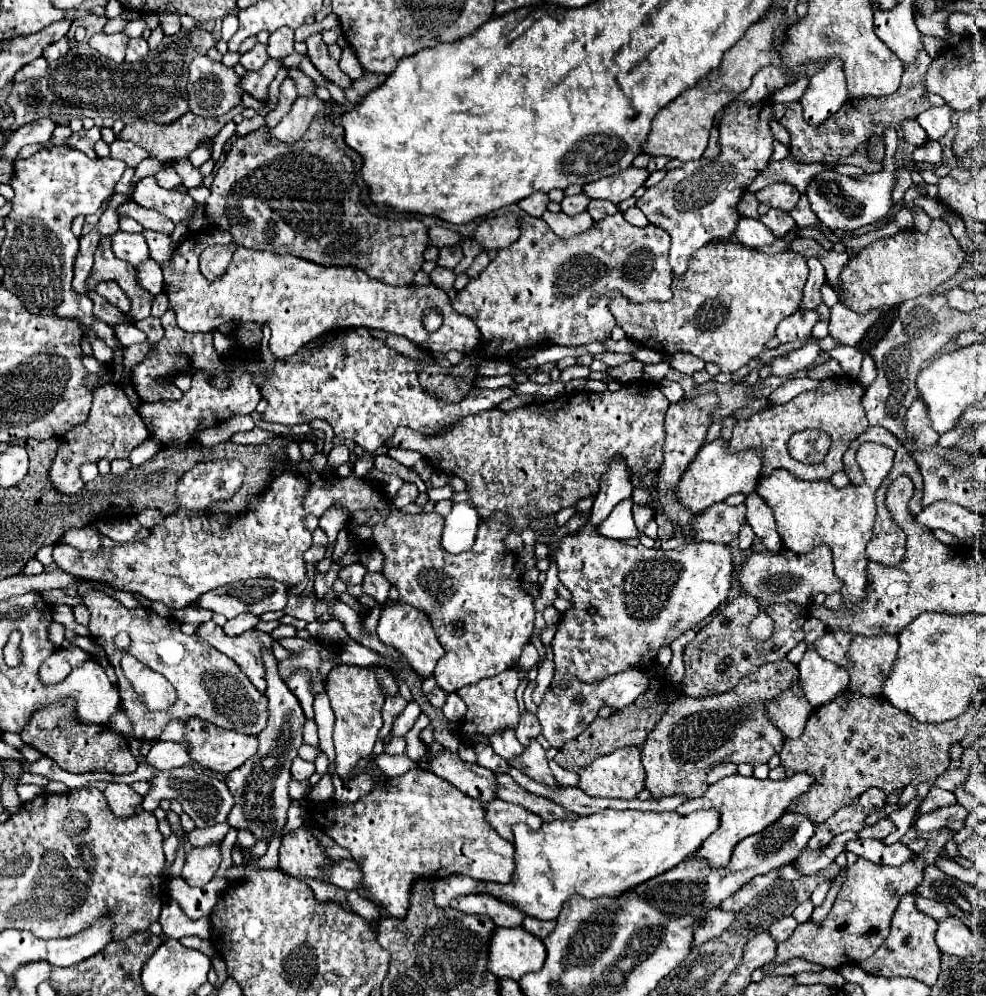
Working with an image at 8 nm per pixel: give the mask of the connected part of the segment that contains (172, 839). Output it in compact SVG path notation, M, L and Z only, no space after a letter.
M171 834L171 836L165 840L165 856L167 856L165 874L169 874L169 872L167 872L167 868L169 868L169 864L171 864L171 862L173 862L173 858L175 858L175 848L177 848L177 844L179 844L177 834Z

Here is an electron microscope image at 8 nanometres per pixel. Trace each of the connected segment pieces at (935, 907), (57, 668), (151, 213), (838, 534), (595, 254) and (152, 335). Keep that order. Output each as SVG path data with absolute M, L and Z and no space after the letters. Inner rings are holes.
M915 894L915 904L917 904L917 908L919 908L921 912L925 912L927 916L931 916L931 918L935 918L935 920L941 920L941 918L949 916L949 910L947 910L943 904L933 902L933 900L927 900L927 898L923 898L921 894Z
M77 646L59 648L57 654L49 656L41 666L41 682L45 684L57 684L61 682L73 668L77 668L85 658L89 658L87 652L83 652Z
M125 202L125 204L121 204L119 208L117 208L117 212L121 214L127 214L127 216L131 216L133 220L137 220L143 228L147 228L147 230L155 230L155 232L161 232L161 234L171 234L173 232L173 228L175 228L175 224L169 220L169 218L165 218L163 214L159 214L157 210L147 210L147 208L143 208L143 206L137 206L135 202Z
M863 444L857 452L857 462L863 470L865 482L861 486L845 486L835 488L831 482L817 480L805 482L795 478L787 470L773 470L771 476L761 478L757 486L757 494L769 504L775 514L777 532L785 544L785 548L795 552L809 552L817 544L829 544L833 550L835 574L843 580L841 594L845 598L843 604L857 604L865 596L865 568L867 556L865 546L873 536L875 524L875 490L879 482L887 476L893 464L893 450L883 444Z
M621 212L595 222L589 230L571 238L559 238L541 218L523 214L519 240L509 248L499 250L497 258L487 266L487 270L483 270L475 280L469 280L469 284L453 300L453 308L477 322L483 348L491 356L507 356L519 348L545 346L545 342L559 346L581 346L605 340L615 326L615 318L609 312L611 290L621 290L635 302L669 300L673 296L673 272L667 262L669 248L671 238L663 228L653 224L637 228L629 224ZM593 292L601 296L595 306L589 304Z
M125 314L121 320L133 324L133 326L139 328L141 332L145 332L147 338L149 338L149 342L159 342L159 340L163 338L163 334L165 334L165 330L163 330L163 326L161 326L161 320L159 320L159 318L153 318L153 316L145 318L145 320L133 320L131 316Z

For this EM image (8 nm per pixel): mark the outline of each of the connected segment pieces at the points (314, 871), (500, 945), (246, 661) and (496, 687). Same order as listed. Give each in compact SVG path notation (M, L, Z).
M299 828L287 834L279 848L279 868L291 876L321 878L321 868L327 856L323 854L319 842L309 834L309 830Z
M497 928L491 942L489 970L499 978L521 980L527 972L539 972L545 964L547 948L541 938L525 928Z
M213 620L201 624L195 632L199 638L215 646L219 652L227 654L257 686L259 692L265 692L265 666L261 662L261 642L271 646L273 638L259 630L247 630L241 636L227 636L221 626Z
M509 668L509 670L503 670L497 676L485 678L481 682L477 682L473 686L465 686L457 692L467 704L467 716L459 724L459 734L463 734L465 742L489 744L489 734L493 734L495 730L517 726L517 722L519 722L519 706L517 706L517 698L515 698L517 686L519 686L519 670Z

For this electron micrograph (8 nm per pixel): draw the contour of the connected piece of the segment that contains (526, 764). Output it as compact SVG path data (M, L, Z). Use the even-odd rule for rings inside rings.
M531 740L529 746L523 748L523 754L513 758L511 766L519 768L521 772L525 772L529 778L533 778L537 782L543 782L543 784L553 786L553 788L557 786L557 782L549 770L549 762L545 758L545 750L537 740Z

